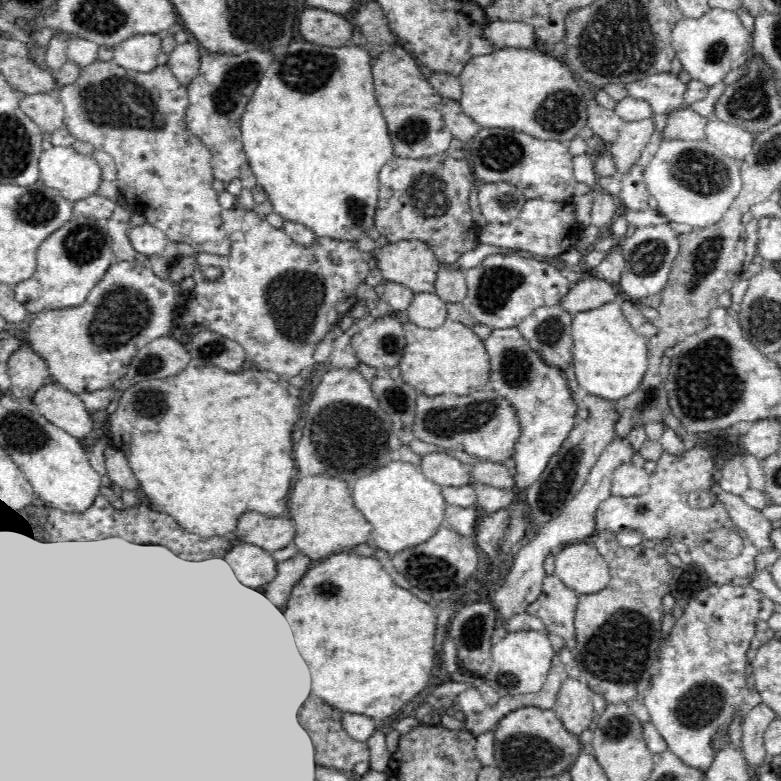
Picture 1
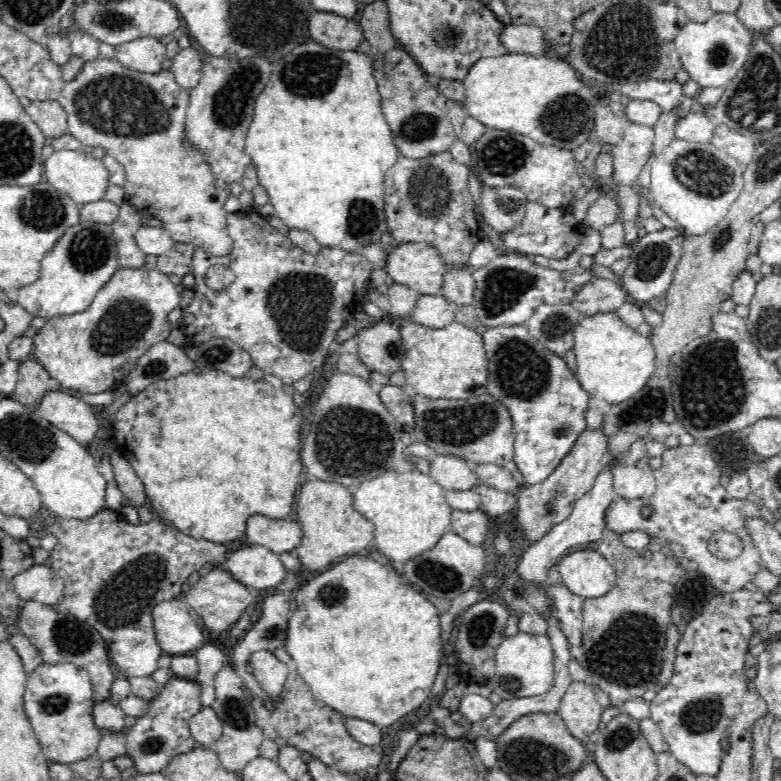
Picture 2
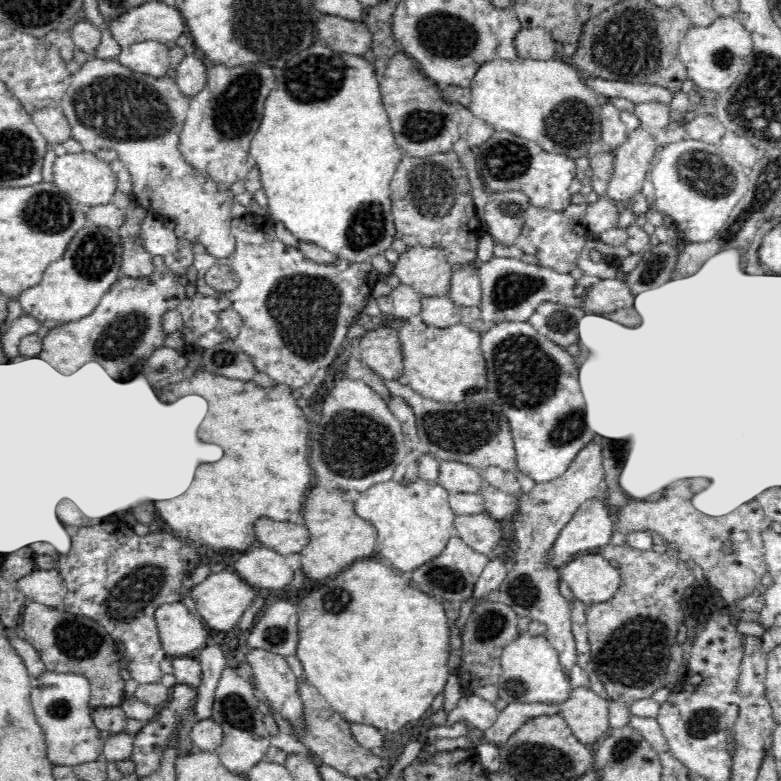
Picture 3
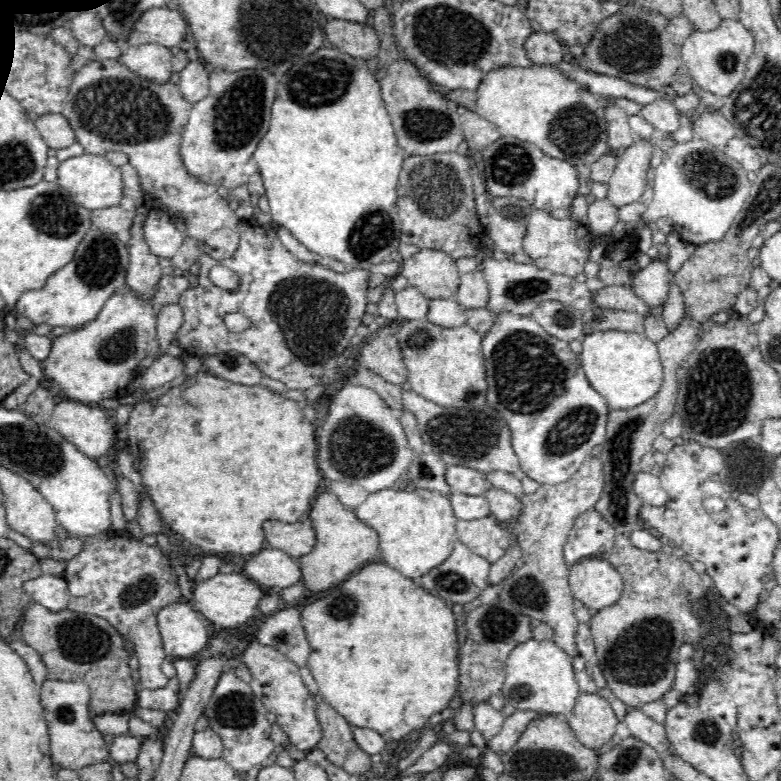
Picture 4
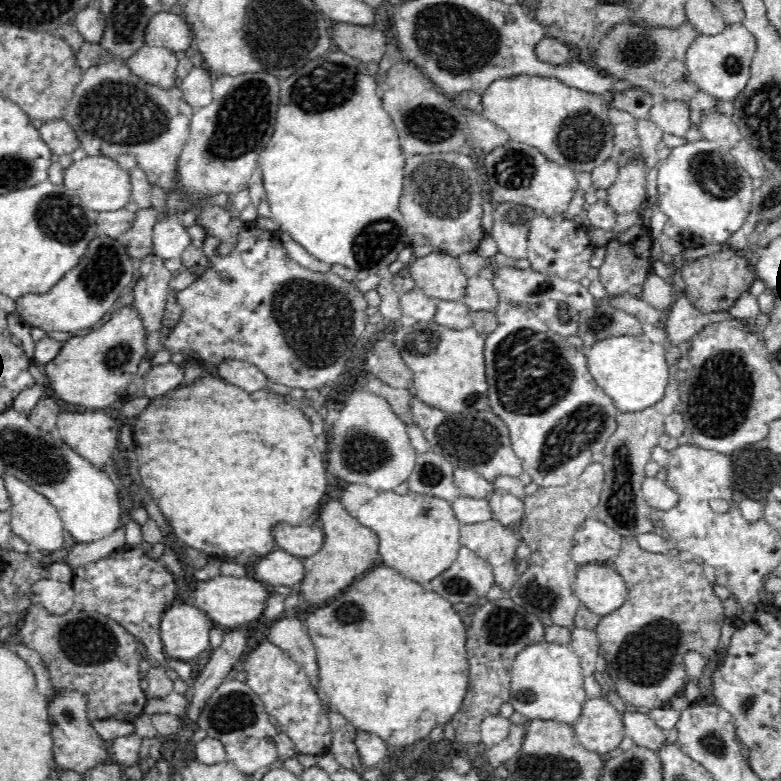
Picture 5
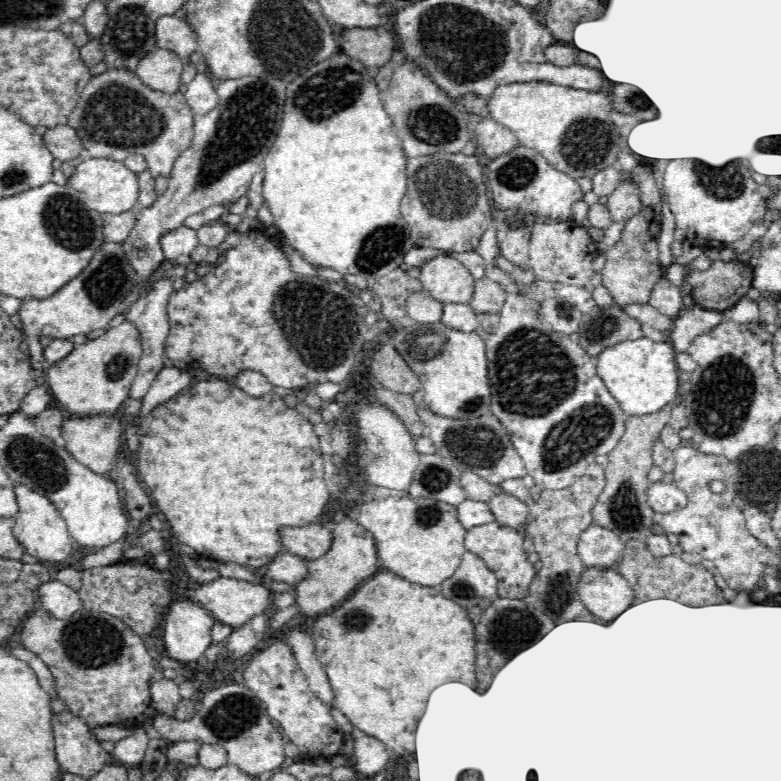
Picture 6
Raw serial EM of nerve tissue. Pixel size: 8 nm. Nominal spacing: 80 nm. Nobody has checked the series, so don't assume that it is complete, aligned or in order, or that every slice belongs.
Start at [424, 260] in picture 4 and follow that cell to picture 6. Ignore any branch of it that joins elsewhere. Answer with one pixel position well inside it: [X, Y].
[445, 279]

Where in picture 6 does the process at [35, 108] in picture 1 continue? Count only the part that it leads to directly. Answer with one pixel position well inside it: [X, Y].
[65, 144]

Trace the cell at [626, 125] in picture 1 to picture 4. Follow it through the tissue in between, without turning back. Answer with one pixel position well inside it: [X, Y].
[633, 164]

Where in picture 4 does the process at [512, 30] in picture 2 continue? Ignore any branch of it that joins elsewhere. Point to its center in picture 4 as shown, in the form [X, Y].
[540, 47]

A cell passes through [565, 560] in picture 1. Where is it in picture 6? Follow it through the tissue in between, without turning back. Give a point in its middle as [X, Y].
[605, 592]

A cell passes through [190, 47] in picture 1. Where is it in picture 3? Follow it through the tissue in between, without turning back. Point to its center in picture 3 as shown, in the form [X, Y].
[190, 74]

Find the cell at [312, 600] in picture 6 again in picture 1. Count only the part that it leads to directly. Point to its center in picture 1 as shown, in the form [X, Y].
[326, 522]

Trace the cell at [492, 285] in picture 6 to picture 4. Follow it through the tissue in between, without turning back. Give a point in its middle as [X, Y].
[472, 292]

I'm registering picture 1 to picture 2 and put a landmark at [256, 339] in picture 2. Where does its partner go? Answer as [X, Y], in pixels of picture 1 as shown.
[256, 339]

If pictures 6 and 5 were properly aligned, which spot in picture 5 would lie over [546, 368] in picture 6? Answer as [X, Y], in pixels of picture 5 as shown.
[546, 368]

